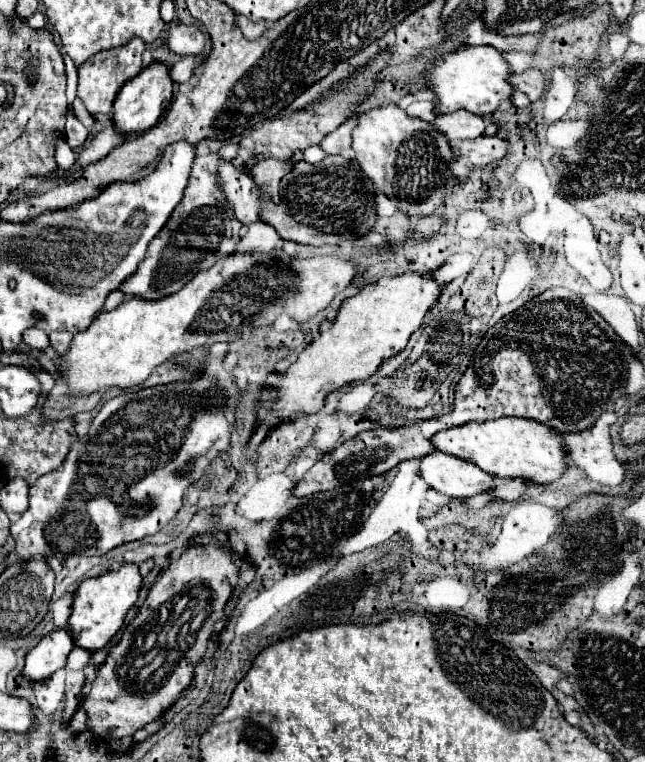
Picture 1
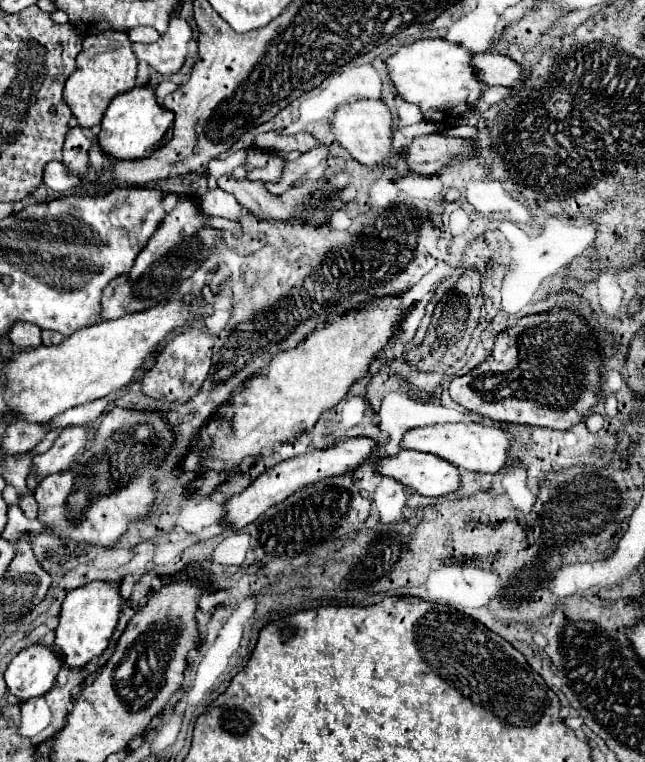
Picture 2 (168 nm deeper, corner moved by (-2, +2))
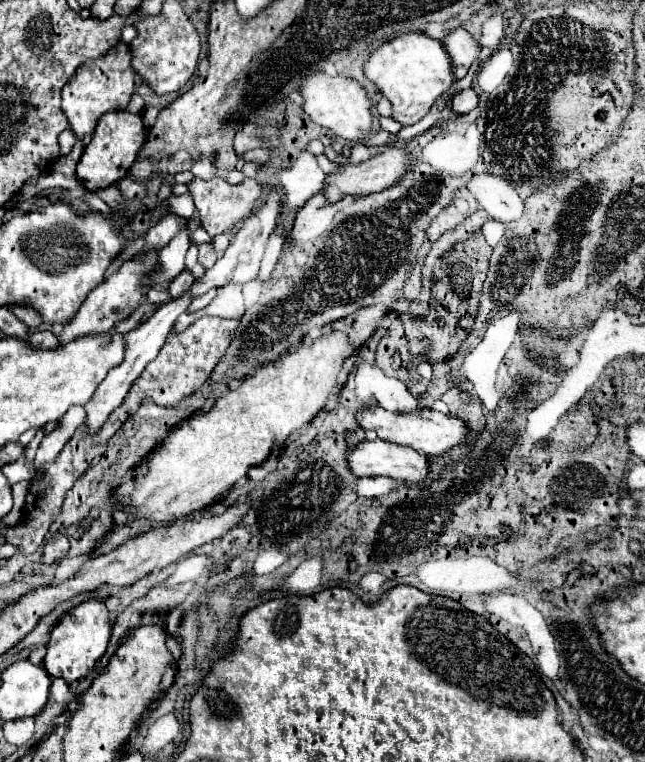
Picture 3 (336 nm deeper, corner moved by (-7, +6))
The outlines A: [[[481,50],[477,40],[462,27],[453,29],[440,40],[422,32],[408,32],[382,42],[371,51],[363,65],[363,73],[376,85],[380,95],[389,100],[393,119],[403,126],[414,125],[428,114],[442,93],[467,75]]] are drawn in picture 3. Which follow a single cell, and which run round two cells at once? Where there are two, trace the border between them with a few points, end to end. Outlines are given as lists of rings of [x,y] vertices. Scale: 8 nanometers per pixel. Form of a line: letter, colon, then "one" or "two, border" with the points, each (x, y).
A: two, border (440, 39), (451, 62), (452, 75), (456, 79)

